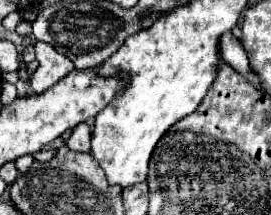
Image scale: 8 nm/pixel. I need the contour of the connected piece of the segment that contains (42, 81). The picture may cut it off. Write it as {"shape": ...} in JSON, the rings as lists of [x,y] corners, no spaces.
{"shape":[[[37,42],[34,45],[34,50],[39,67],[35,69],[33,77],[29,77],[29,83],[35,93],[43,93],[45,89],[49,89],[49,85],[57,83],[69,71],[73,71],[73,63],[65,55],[57,53],[53,46]]]}

